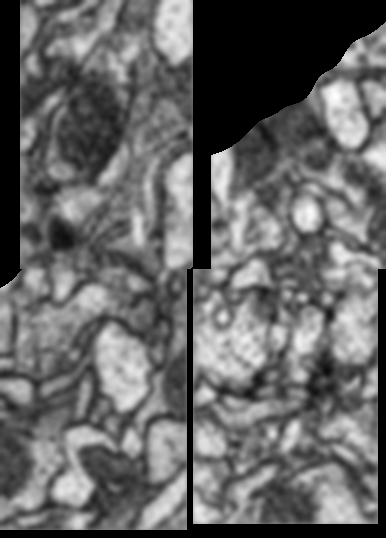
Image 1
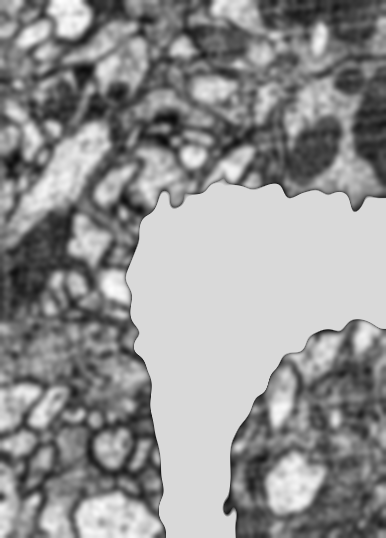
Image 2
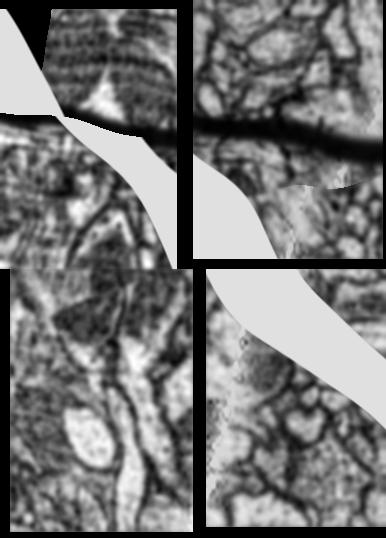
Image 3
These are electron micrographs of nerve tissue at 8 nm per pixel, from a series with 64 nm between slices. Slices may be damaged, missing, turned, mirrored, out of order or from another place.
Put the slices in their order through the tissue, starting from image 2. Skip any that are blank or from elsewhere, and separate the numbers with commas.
2, 3, 1

